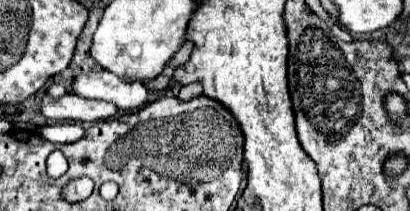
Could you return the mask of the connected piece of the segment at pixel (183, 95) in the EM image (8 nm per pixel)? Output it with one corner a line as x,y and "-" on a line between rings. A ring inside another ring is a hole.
193,82
193,84
187,84
187,86
183,86
183,88
181,88
179,98
181,98
181,100
191,100
191,98
199,96
201,92
203,92
203,86
201,86
201,84
197,84
197,82

